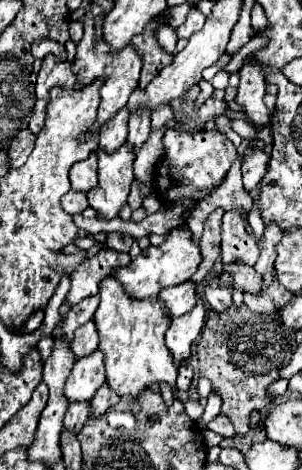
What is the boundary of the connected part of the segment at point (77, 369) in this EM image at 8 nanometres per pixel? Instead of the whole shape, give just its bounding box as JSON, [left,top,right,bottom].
[65,348,105,402]

